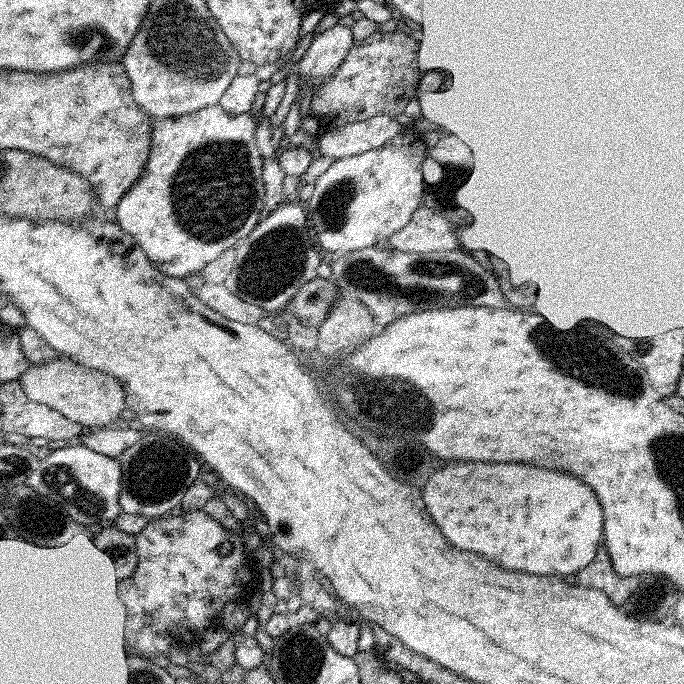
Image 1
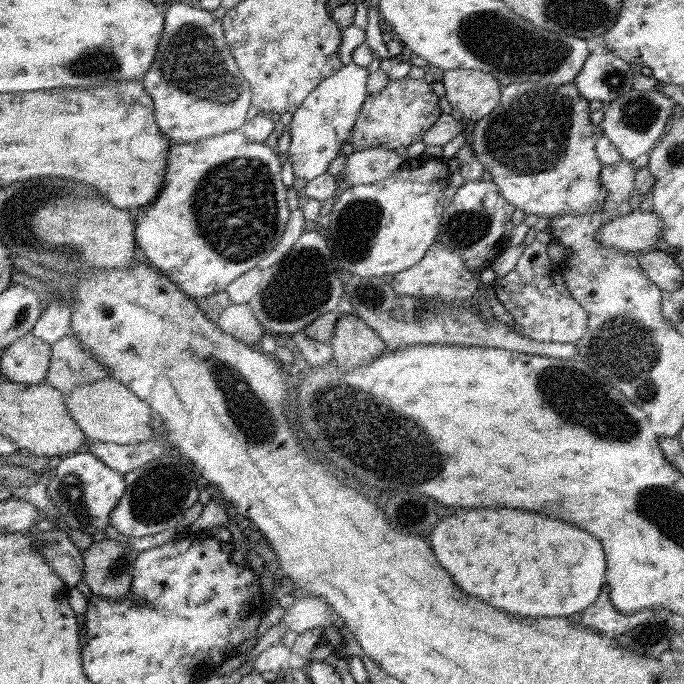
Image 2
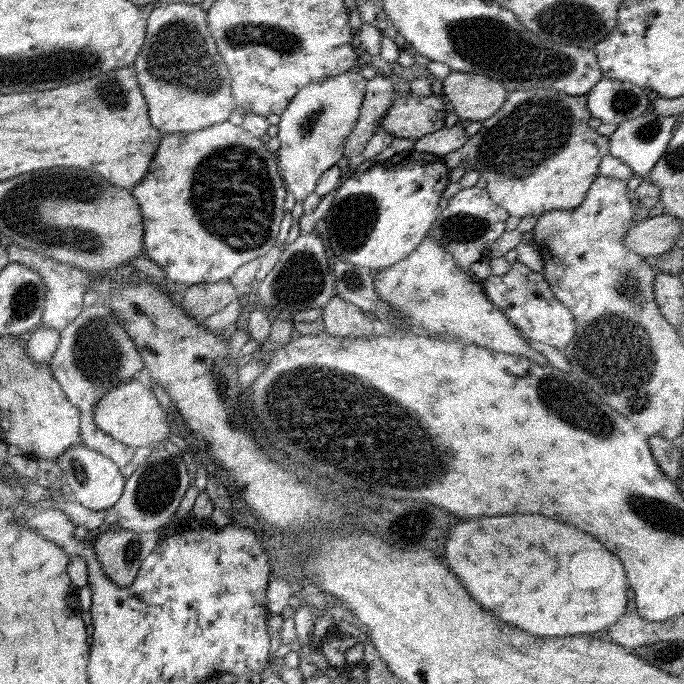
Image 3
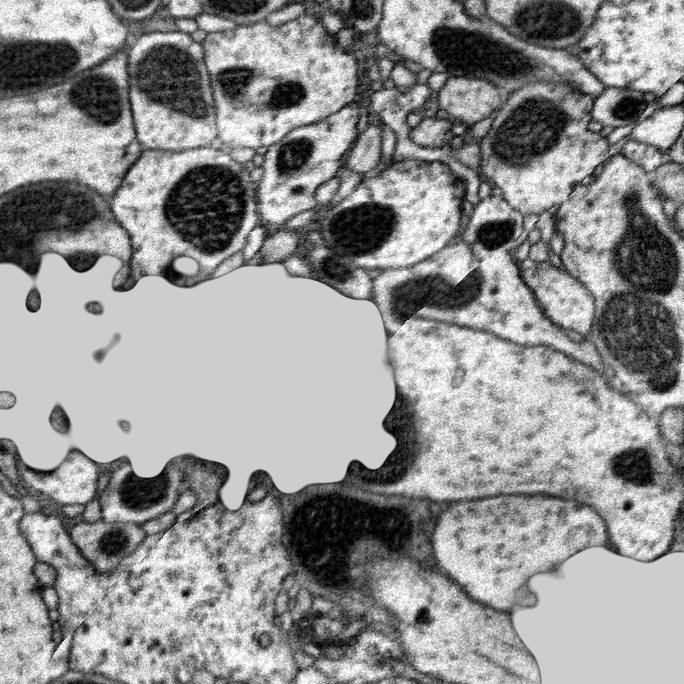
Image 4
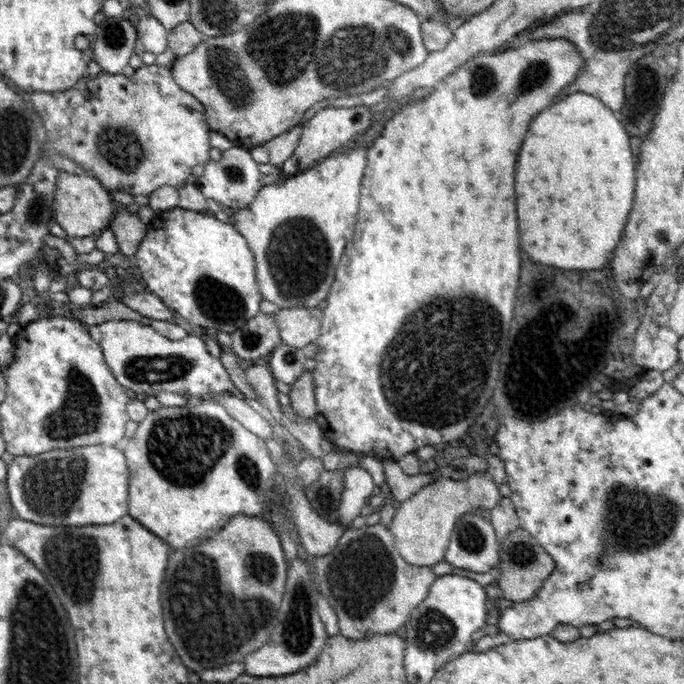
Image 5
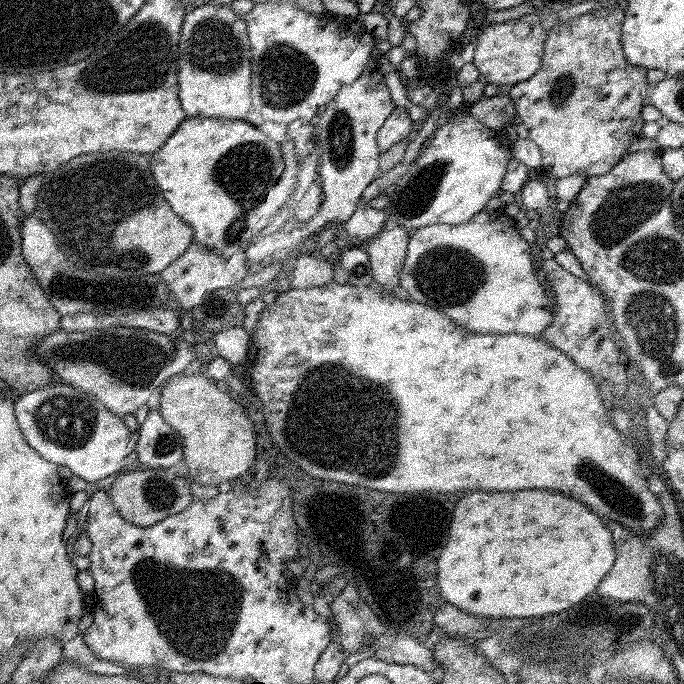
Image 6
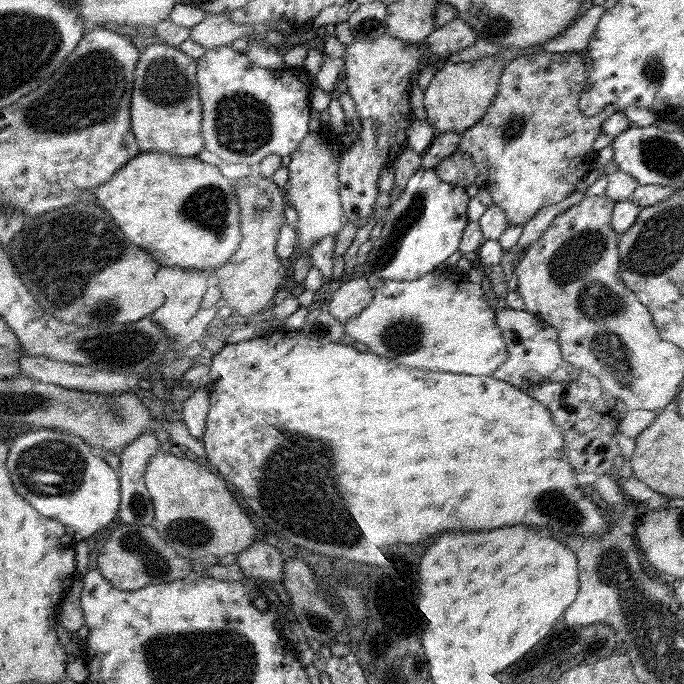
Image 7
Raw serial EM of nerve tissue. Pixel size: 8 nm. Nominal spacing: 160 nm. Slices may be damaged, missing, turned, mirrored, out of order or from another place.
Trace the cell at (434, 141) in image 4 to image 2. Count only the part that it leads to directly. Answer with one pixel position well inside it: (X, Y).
(402, 114)

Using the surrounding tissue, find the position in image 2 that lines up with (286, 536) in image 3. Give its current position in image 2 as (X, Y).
(294, 539)

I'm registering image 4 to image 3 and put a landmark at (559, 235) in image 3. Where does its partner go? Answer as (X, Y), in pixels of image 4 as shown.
(581, 217)

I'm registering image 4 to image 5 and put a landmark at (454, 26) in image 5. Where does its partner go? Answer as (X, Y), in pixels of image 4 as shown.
(682, 431)

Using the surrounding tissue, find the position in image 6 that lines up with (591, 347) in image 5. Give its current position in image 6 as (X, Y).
(364, 568)

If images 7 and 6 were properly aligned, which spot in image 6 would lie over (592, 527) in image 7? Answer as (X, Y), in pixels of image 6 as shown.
(625, 499)

